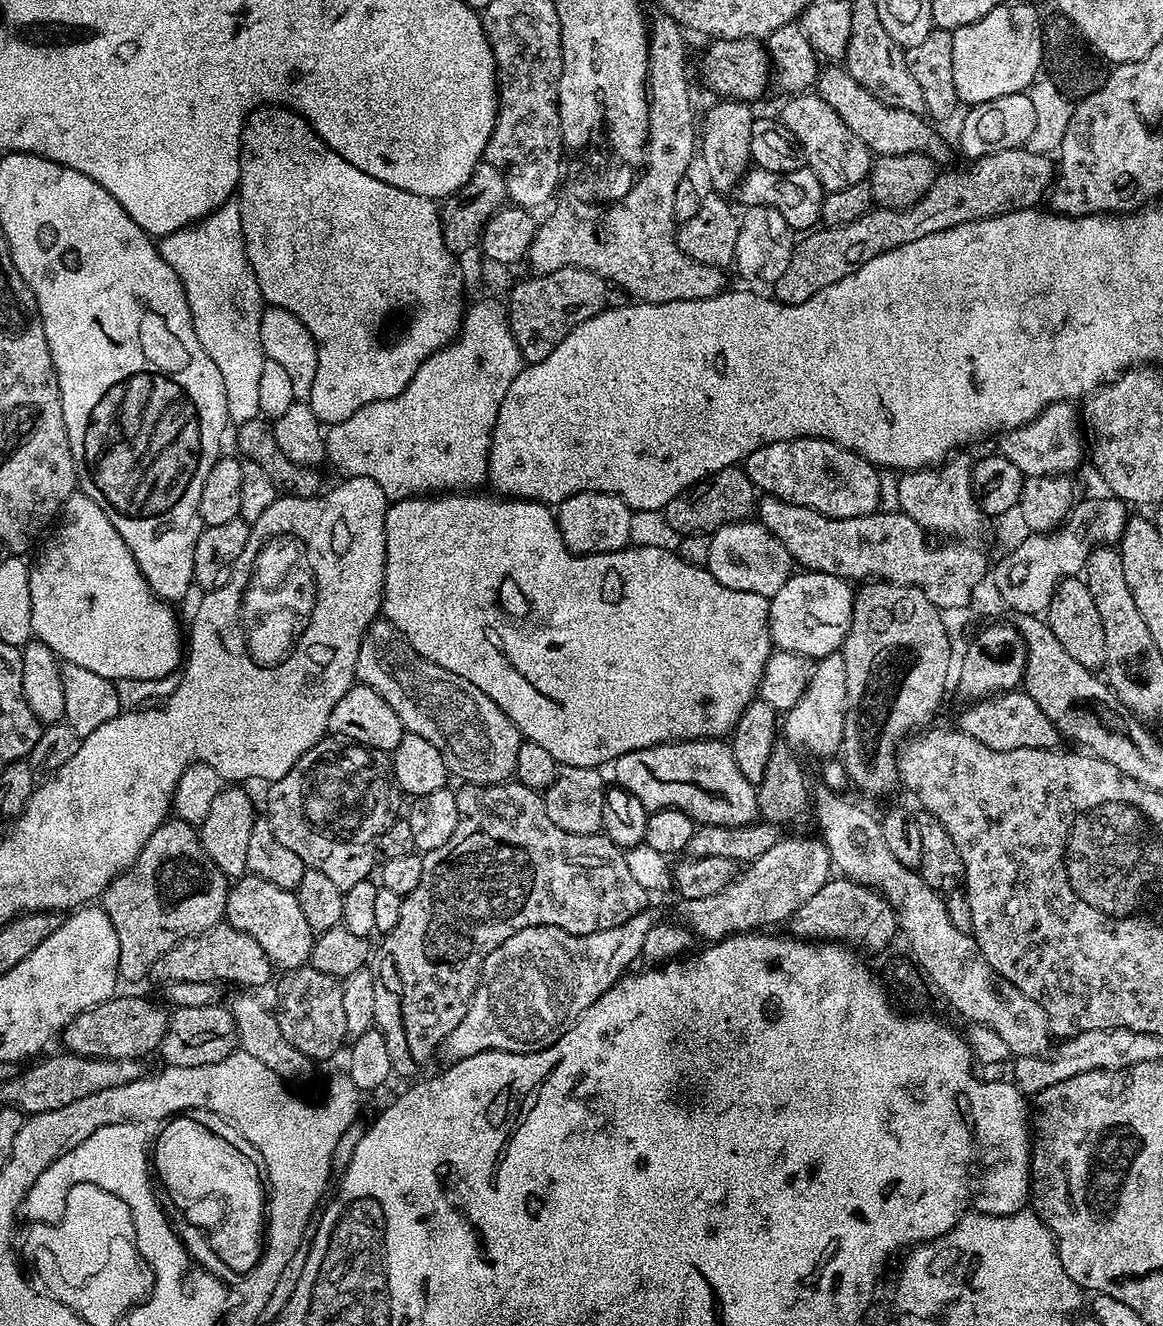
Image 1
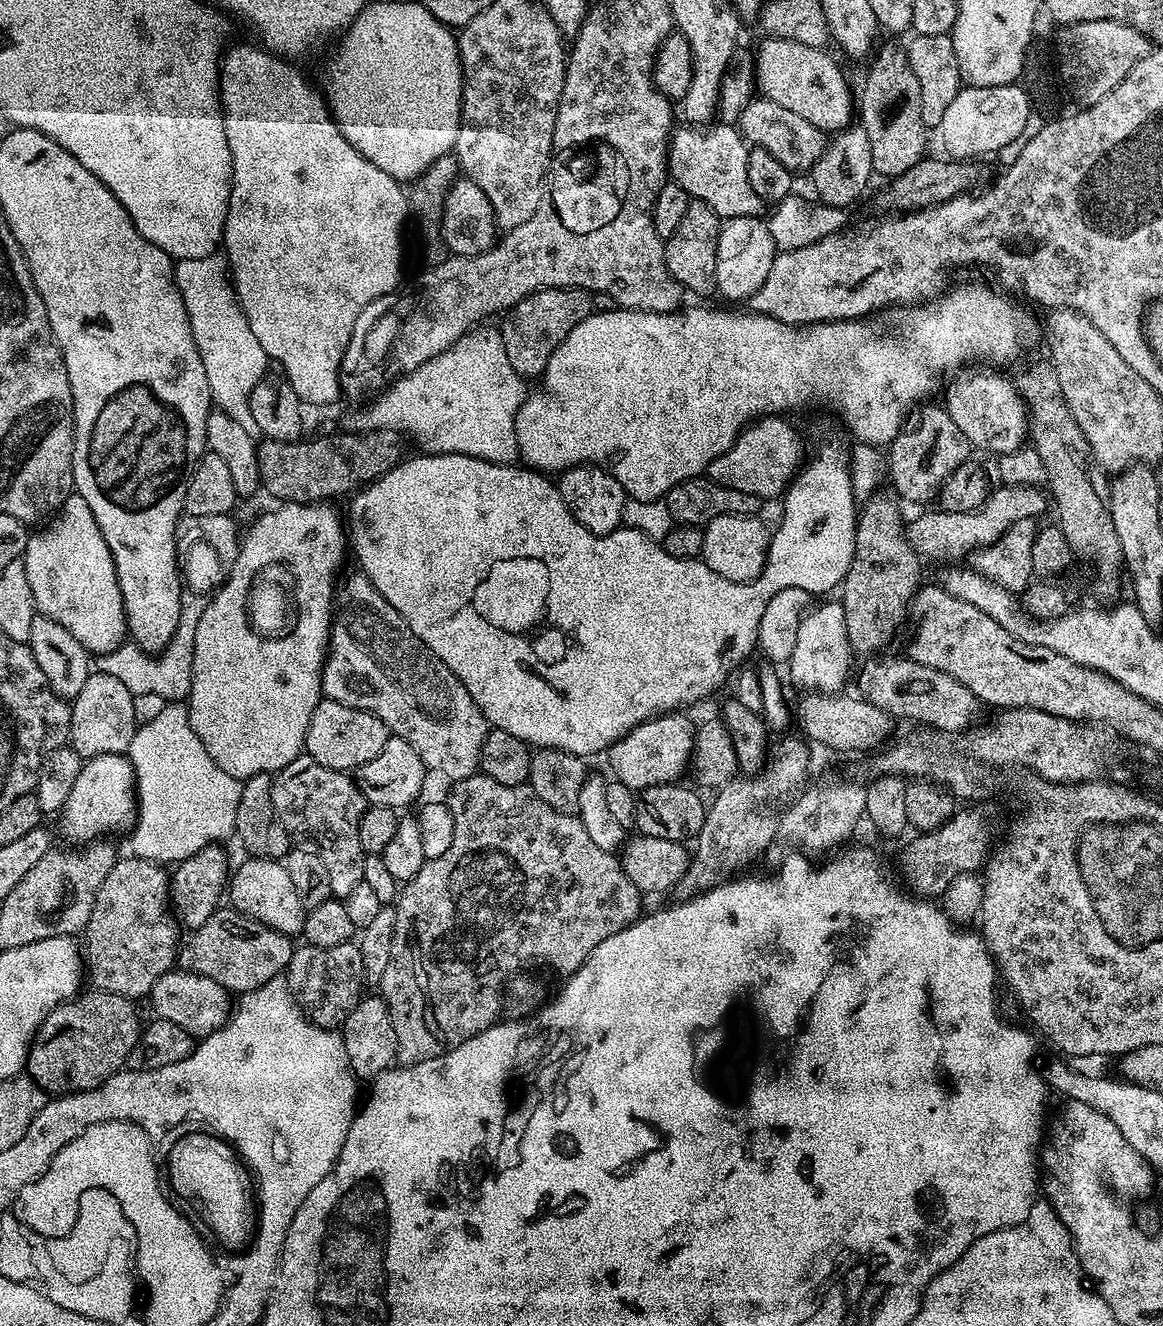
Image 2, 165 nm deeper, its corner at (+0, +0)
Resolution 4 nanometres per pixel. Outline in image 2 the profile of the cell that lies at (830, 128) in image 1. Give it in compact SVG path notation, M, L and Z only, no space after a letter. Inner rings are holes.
M767 98L749 100L746 110L740 115L738 128L749 145L770 150L770 154L774 154L774 158L778 158L778 162L793 174L811 173L826 147L825 133L818 126L806 122L802 114L794 114L794 110L786 110L786 106L778 106L778 102Z

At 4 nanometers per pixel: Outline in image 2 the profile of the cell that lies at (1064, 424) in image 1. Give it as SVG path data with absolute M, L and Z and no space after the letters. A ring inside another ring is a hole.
M994 370L968 371L957 371L947 381L942 392L943 407L948 409L950 418L954 418L958 430L966 434L973 449L981 448L984 452L996 452L997 457L1018 450L1028 436L1028 409L1024 399L1016 391L1015 383L1004 376L998 376Z

